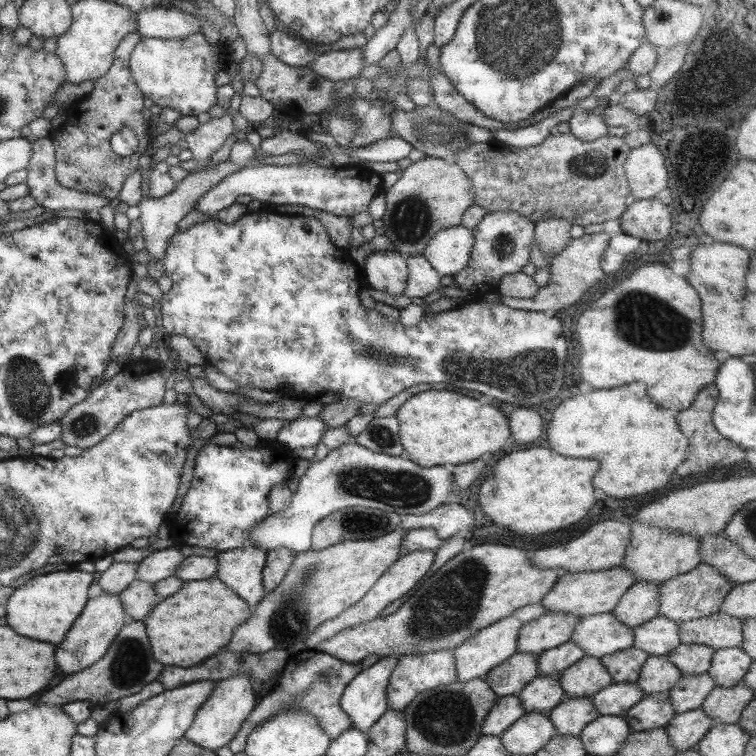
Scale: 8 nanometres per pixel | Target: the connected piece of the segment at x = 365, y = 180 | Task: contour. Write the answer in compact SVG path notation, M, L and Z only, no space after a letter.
M313 162L293 165L261 165L248 163L241 169L225 175L209 191L203 193L197 203L195 212L215 216L219 210L235 203L235 198L247 194L261 203L294 204L334 214L351 216L367 211L369 203L382 192L381 176L365 166L364 163L341 167L321 167Z

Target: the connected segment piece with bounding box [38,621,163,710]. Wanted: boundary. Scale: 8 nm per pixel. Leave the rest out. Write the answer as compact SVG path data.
M129 621L119 630L107 652L97 662L73 674L65 675L57 685L39 697L38 704L59 706L59 704L64 705L68 702L87 700L92 710L113 700L119 700L123 696L131 696L139 692L146 684L157 680L161 668L163 666L159 662L153 662L151 658L149 642L145 636L145 626L141 624L141 621Z

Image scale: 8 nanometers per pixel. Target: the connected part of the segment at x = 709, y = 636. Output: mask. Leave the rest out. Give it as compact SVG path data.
M717 612L680 623L678 636L683 644L703 644L714 649L737 647L742 640L741 624L741 619Z

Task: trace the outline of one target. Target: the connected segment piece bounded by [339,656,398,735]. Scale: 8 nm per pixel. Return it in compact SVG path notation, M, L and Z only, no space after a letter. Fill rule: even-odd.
M381 657L369 668L357 673L345 685L339 707L347 714L351 727L367 735L387 708L387 680L397 664L397 657Z

